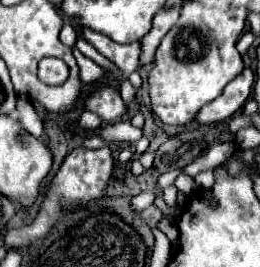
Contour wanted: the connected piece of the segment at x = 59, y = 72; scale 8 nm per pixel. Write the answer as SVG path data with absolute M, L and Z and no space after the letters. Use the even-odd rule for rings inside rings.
M43 58L39 62L39 80L45 82L45 84L51 84L51 82L61 84L61 82L65 82L67 72L69 72L67 66L61 60L57 60L57 58ZM49 76L53 76L55 80L51 80Z

